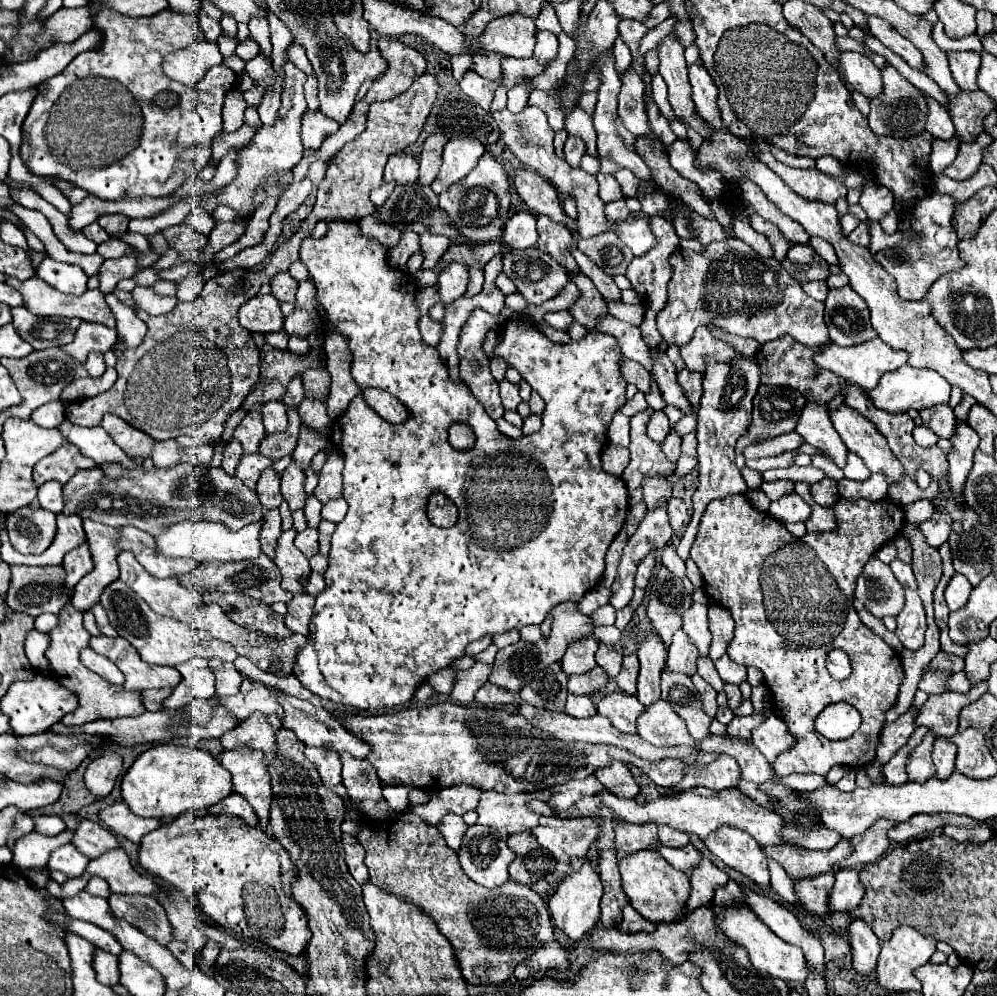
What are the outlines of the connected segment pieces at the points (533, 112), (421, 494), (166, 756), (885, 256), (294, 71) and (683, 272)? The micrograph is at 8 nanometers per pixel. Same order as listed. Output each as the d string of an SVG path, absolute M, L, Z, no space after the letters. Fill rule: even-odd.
M526 106L522 112L512 114L508 110L500 110L494 112L494 122L500 128L502 140L506 142L506 148L512 150L512 154L524 162L530 170L534 170L536 174L540 174L542 178L546 178L550 184L554 184L554 188L562 194L562 196L570 196L576 202L578 208L578 234L582 238L590 238L596 236L604 230L610 230L610 226L606 224L604 218L604 202L598 198L598 188L596 188L596 176L584 172L582 168L570 168L564 160L560 160L554 152L552 140L554 140L554 130L548 126L548 118L540 108L534 106Z
M332 220L328 234L320 240L314 238L306 238L302 242L300 248L300 260L306 264L310 278L314 280L316 292L318 292L318 302L320 306L326 310L326 320L328 320L328 330L332 332L340 332L348 338L350 342L350 352L352 352L352 378L356 380L356 384L360 386L360 390L364 388L382 388L386 392L390 392L392 396L396 396L406 410L410 412L408 420L404 424L390 424L384 418L380 418L366 402L362 396L356 396L348 410L334 420L332 424L332 444L342 450L344 456L344 498L348 502L348 514L346 518L336 526L336 532L332 536L332 548L330 548L330 564L328 570L324 572L324 580L326 580L326 588L322 594L316 596L316 604L314 604L314 614L312 614L312 622L310 622L310 640L308 644L300 650L298 660L294 664L294 676L304 684L304 688L308 688L312 694L324 698L324 700L332 700L332 702L342 702L346 706L354 706L360 710L368 710L368 708L396 708L406 704L408 700L412 700L412 696L416 694L418 686L422 682L426 682L434 672L448 668L454 660L464 656L466 646L472 640L478 640L486 634L498 634L498 632L506 632L510 628L522 628L526 624L542 624L542 620L546 618L546 614L562 602L574 600L578 602L588 590L592 590L598 580L602 578L604 572L604 556L606 550L610 546L610 542L614 540L614 536L622 530L624 520L626 520L626 512L628 512L628 488L622 482L622 478L606 474L602 470L600 464L600 454L602 448L606 446L606 428L612 420L612 416L616 414L616 410L626 402L626 382L620 376L618 370L618 360L620 360L620 350L618 344L614 340L614 336L604 334L604 332L594 332L590 330L588 336L580 342L568 342L568 344L556 344L552 340L548 340L534 322L530 322L524 316L518 318L510 318L504 328L502 328L502 340L500 344L494 348L494 356L504 358L504 362L512 368L516 368L520 372L520 376L532 386L532 390L536 390L544 400L546 400L546 410L542 414L542 428L538 432L534 432L532 436L520 438L520 440L512 440L504 434L498 432L496 422L486 416L482 404L472 396L468 384L462 382L452 382L450 374L448 374L448 364L438 356L438 350L432 346L426 346L420 338L418 332L418 310L414 306L414 298L416 298L416 284L412 282L414 276L410 276L406 270L396 270L392 266L386 264L386 248L382 248L380 244L374 244L374 240L366 240L364 236L358 236L358 222L352 220ZM452 422L464 422L468 424L474 434L476 434L476 444L470 450L456 450L448 444L448 426ZM434 492L442 492L446 494L456 506L458 506L458 522L456 528L438 528L434 526L428 516L426 516L426 502L428 496Z
M158 744L140 754L122 778L122 800L142 818L172 820L188 810L208 808L230 792L230 772L226 772L208 752L192 746Z
M932 194L918 202L912 208L912 228L922 234L922 240L900 242L896 248L886 248L874 254L874 258L882 264L882 268L896 278L898 294L904 300L924 300L930 286L948 272L954 272L964 266L958 250L958 234L954 230L954 198L946 194Z
M286 62L282 66L284 70L284 90L282 90L282 106L278 112L278 118L272 126L268 126L266 130L256 132L256 136L250 140L248 146L244 146L238 152L238 176L234 178L234 182L226 188L222 188L214 198L196 198L198 206L202 206L204 210L212 212L218 206L230 206L240 214L248 214L250 206L252 206L252 194L254 188L262 182L262 176L266 176L266 172L278 172L278 170L286 170L286 168L294 168L300 158L302 158L302 138L300 138L300 120L302 114L306 112L306 100L304 100L304 82L306 82L306 74L300 72L298 68L294 68L294 64Z
M732 238L728 242L714 242L706 248L706 252L696 254L688 250L674 250L670 256L672 264L672 278L668 282L668 304L664 310L656 316L658 330L662 334L662 340L672 346L684 346L692 340L692 334L698 326L714 322L716 326L734 332L738 336L754 338L760 344L766 344L780 336L792 336L802 346L824 346L830 342L828 328L824 324L824 304L810 298L806 292L802 292L800 282L796 282L774 258L762 258L758 256L750 246L742 244L738 238Z

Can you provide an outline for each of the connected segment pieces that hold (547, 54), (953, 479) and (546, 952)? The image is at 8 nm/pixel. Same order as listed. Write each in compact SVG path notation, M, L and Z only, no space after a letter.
M538 32L536 34L536 48L534 48L534 58L540 64L548 64L554 60L558 52L558 38L552 32Z
M958 424L954 438L950 438L952 442L952 450L948 452L948 464L950 464L950 472L948 472L948 482L950 482L950 490L954 492L954 498L962 504L962 494L964 494L964 484L966 478L970 474L972 468L972 456L978 448L978 434L974 430L970 430L968 424Z
M554 940L554 944L546 944L546 948L538 948L538 952L534 952L534 956L530 956L530 960L526 960L526 964L518 964L518 968L514 970L514 976L518 980L524 980L532 974L544 974L550 970L560 970L560 972L568 972L568 960L566 960L566 952L558 946L558 942Z

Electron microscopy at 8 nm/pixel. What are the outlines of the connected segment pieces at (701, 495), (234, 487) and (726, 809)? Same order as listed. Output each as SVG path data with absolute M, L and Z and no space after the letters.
M706 358L706 372L702 382L704 394L700 400L698 426L696 426L700 476L698 476L698 488L694 492L694 516L686 526L686 532L682 534L680 544L676 548L682 560L688 560L688 552L698 534L698 526L706 506L716 498L722 498L728 494L740 494L742 490L744 492L748 490L744 478L740 476L740 470L734 464L734 446L738 436L742 436L750 426L752 398L756 396L756 390L760 386L760 374L762 372L752 358L740 358L732 362L718 362L714 358Z
M176 464L174 468L166 470L150 470L144 472L142 468L126 470L126 476L122 480L106 480L102 476L100 466L94 470L82 470L78 472L68 484L64 484L64 514L78 514L82 518L94 518L102 520L102 516L108 516L108 524L114 528L120 526L134 526L146 532L158 532L160 526L178 522L178 520L210 520L210 522L220 522L228 526L228 530L238 532L242 526L260 522L262 520L262 504L258 500L258 494L244 486L242 480L236 476L228 476L222 468L194 468L194 464Z
M692 788L686 792L674 794L674 796L664 796L660 800L648 802L648 804L640 804L636 800L622 800L610 792L602 792L600 798L606 806L610 806L614 810L618 820L628 820L628 822L636 822L636 824L652 820L656 824L668 824L670 828L676 828L682 832L692 832L692 834L700 836L702 840L706 840L720 826L732 826L732 828L748 832L762 848L786 844L786 840L782 836L782 830L786 828L786 820L776 810L762 808L760 804L754 804L752 799L734 788L721 792L712 792L708 788Z

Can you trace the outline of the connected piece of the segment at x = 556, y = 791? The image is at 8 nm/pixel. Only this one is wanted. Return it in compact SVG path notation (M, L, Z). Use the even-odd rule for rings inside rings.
M594 774L586 776L584 780L578 780L578 782L566 782L562 786L554 786L550 790L550 800L548 800L548 806L558 810L558 812L564 812L568 810L572 804L576 804L580 798L584 796L596 796L596 792L600 794L604 790L604 786L596 780Z

